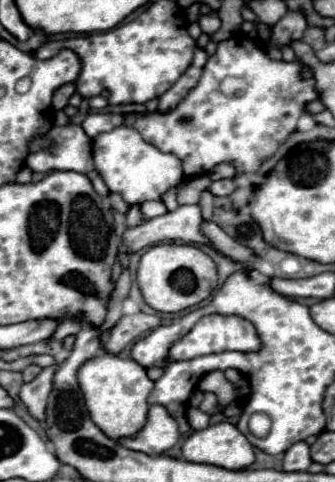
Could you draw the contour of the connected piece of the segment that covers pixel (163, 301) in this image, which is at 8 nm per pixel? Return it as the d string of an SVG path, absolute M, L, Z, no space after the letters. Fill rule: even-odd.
M157 244L151 246L139 260L137 284L145 302L157 312L181 312L191 308L217 288L215 262L191 244Z

